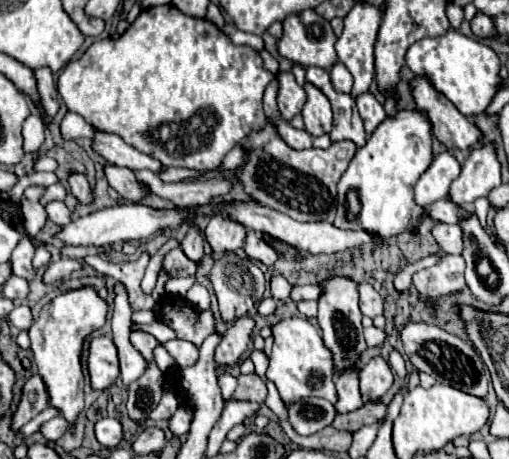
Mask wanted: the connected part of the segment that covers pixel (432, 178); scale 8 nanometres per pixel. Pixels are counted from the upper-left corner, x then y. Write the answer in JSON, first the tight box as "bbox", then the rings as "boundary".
{"bbox":[416,152,460,206],"boundary":[[[450,152],[438,154],[430,168],[420,176],[416,184],[416,204],[418,206],[428,206],[432,202],[438,202],[448,196],[450,184],[454,178],[460,174],[460,164]]]}

